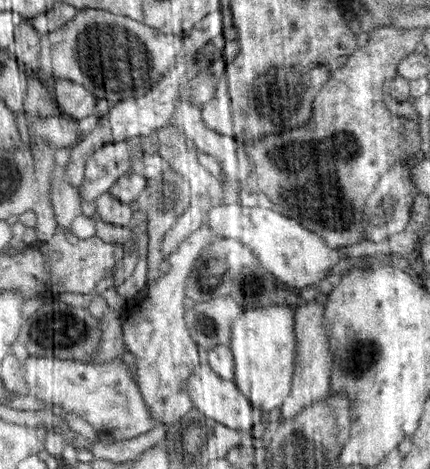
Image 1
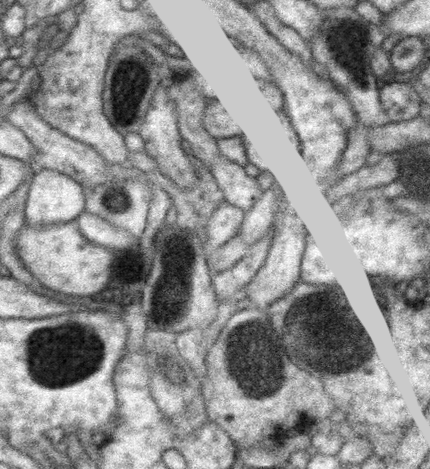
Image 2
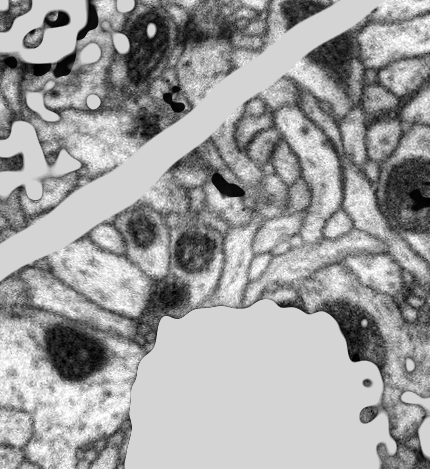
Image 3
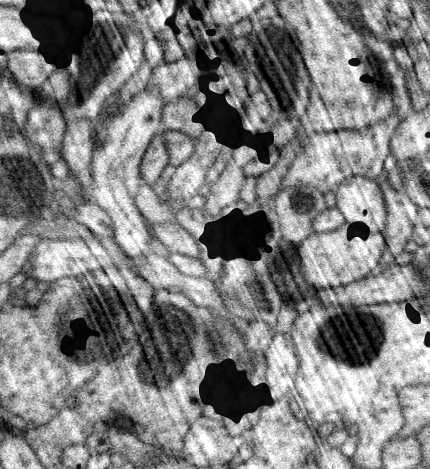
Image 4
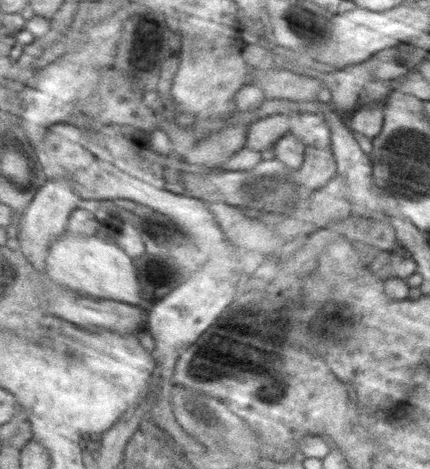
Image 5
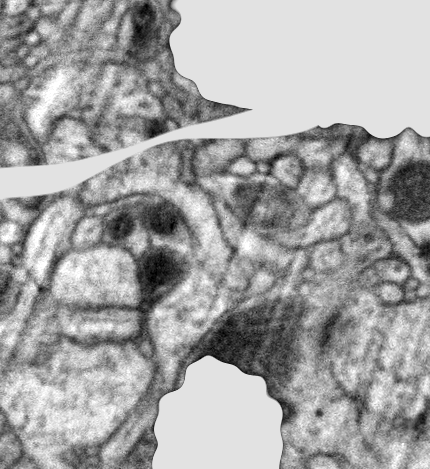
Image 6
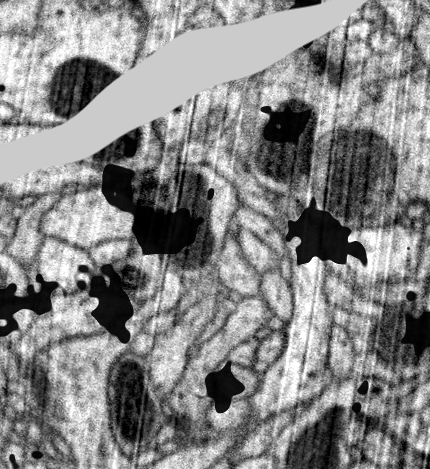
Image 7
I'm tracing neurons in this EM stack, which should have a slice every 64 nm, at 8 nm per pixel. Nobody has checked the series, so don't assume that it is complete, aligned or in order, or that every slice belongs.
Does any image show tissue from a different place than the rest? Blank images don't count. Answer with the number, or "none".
none

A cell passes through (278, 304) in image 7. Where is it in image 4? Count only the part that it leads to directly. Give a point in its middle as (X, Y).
(152, 211)

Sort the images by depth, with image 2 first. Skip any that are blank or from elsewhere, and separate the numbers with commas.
2, 7, 4, 3, 1, 5, 6

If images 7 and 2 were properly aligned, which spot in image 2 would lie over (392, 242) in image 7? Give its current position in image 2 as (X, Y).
(395, 260)

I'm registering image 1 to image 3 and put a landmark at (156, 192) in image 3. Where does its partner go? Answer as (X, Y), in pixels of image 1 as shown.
(168, 310)

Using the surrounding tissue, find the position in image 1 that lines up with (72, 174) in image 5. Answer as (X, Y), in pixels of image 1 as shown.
(183, 378)

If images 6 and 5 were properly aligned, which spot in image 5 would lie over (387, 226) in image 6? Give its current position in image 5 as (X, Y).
(386, 204)

